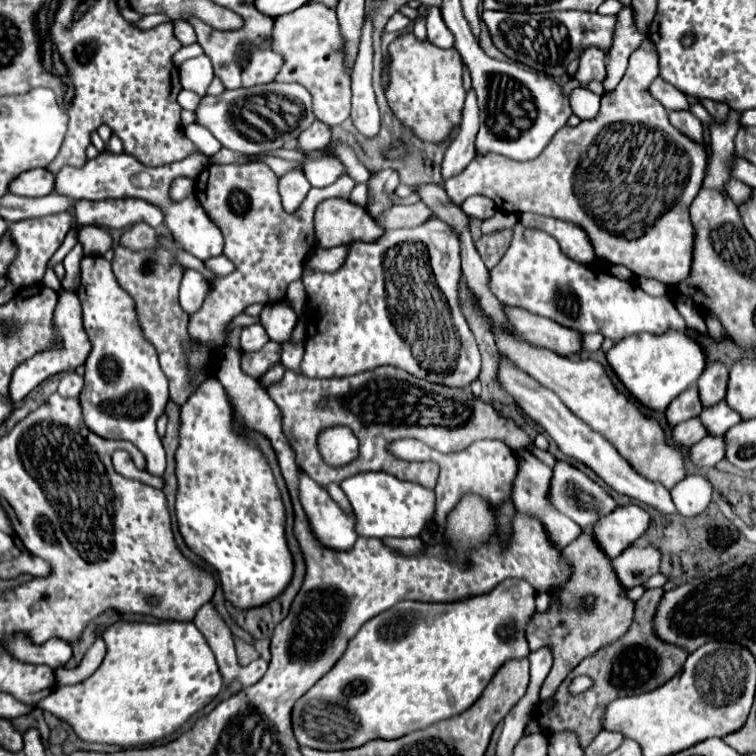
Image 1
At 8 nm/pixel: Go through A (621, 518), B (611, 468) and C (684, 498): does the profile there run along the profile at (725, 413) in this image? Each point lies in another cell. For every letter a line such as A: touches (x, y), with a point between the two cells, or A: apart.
A: apart
B: apart
C: apart

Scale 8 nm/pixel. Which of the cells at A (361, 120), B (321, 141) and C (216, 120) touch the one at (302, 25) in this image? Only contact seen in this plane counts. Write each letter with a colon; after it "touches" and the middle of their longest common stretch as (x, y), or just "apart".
A: touches (351, 94)
B: touches (323, 123)
C: touches (306, 89)

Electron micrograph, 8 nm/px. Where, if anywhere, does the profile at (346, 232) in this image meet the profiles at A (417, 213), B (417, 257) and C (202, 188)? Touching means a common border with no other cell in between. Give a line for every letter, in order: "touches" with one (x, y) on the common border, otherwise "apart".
A: touches (380, 224)
B: touches (370, 240)
C: touches (329, 199)

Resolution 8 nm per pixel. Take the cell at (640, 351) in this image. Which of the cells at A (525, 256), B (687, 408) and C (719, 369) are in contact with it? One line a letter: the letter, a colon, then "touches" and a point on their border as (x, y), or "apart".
A: touches (651, 332)
B: touches (679, 395)
C: touches (701, 373)

